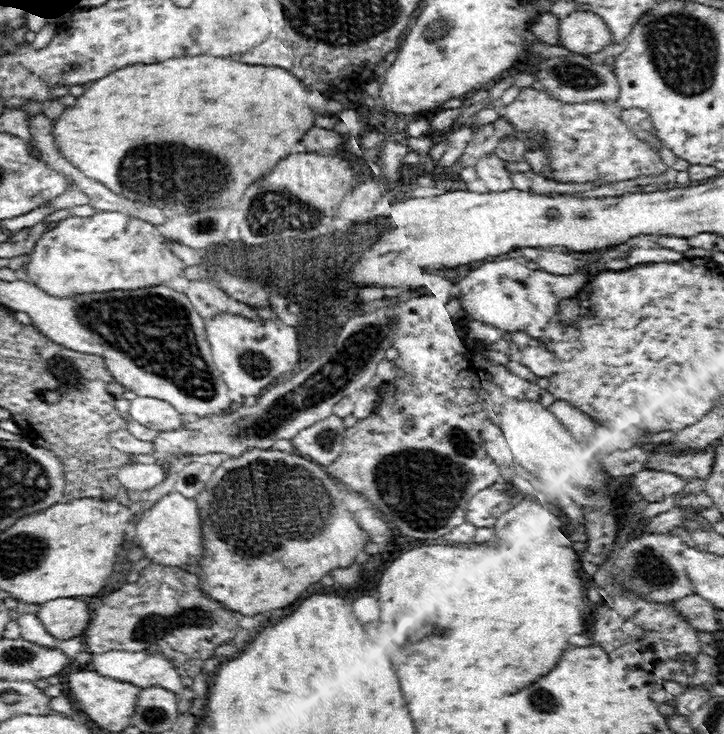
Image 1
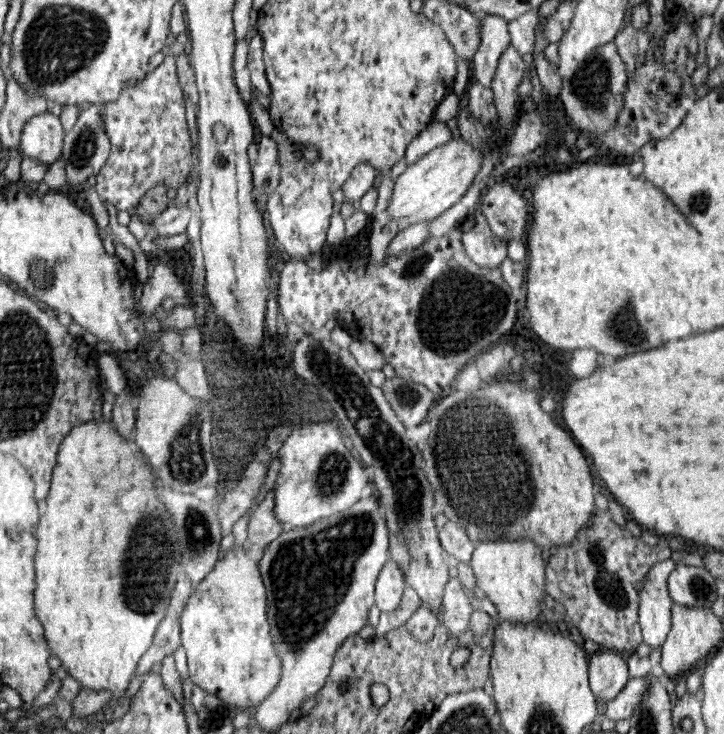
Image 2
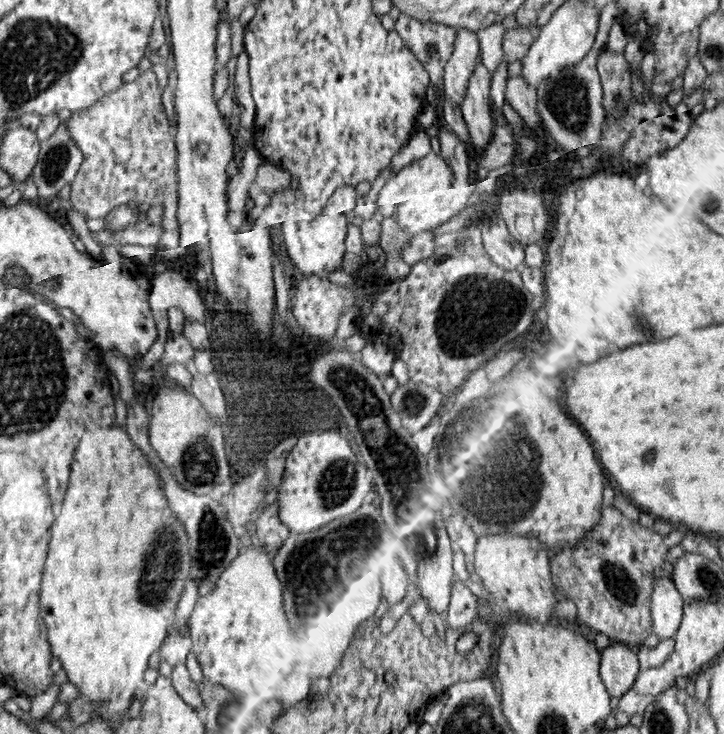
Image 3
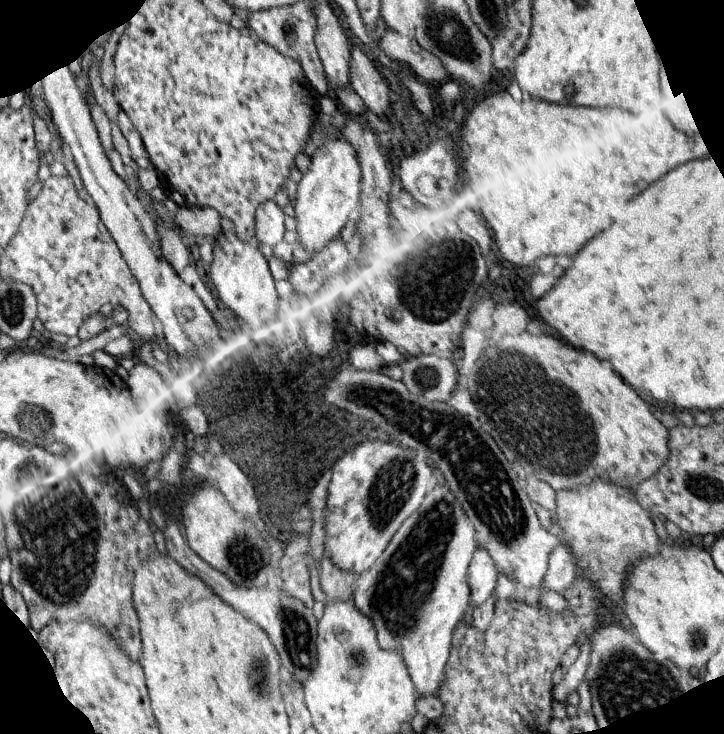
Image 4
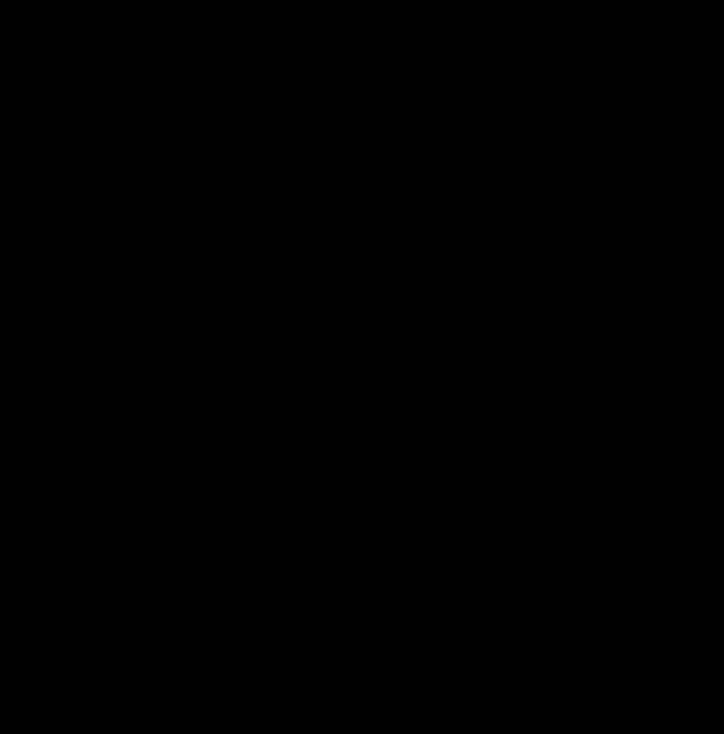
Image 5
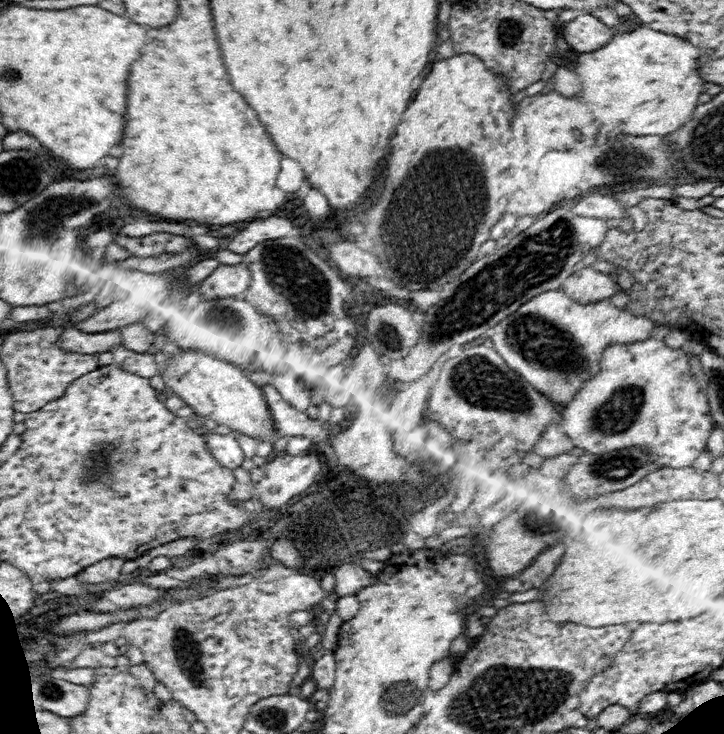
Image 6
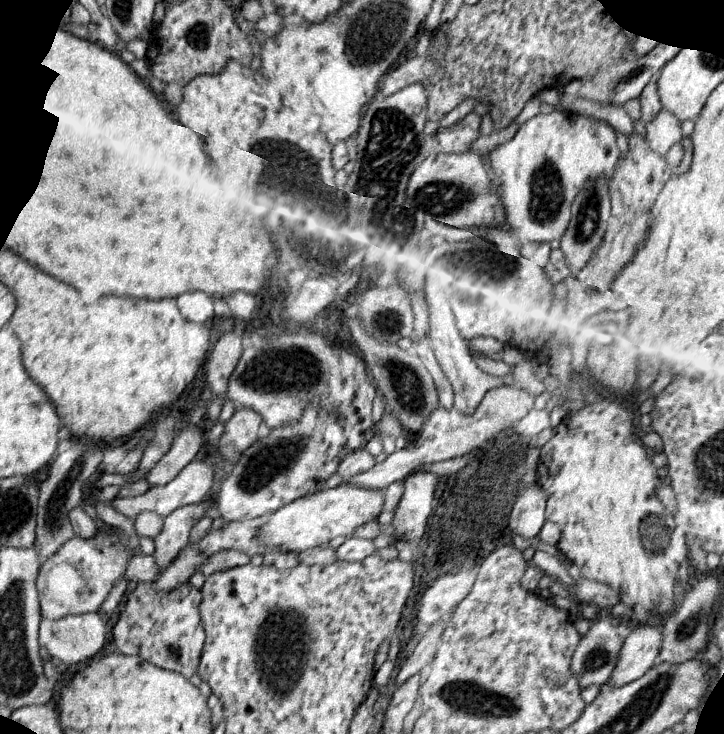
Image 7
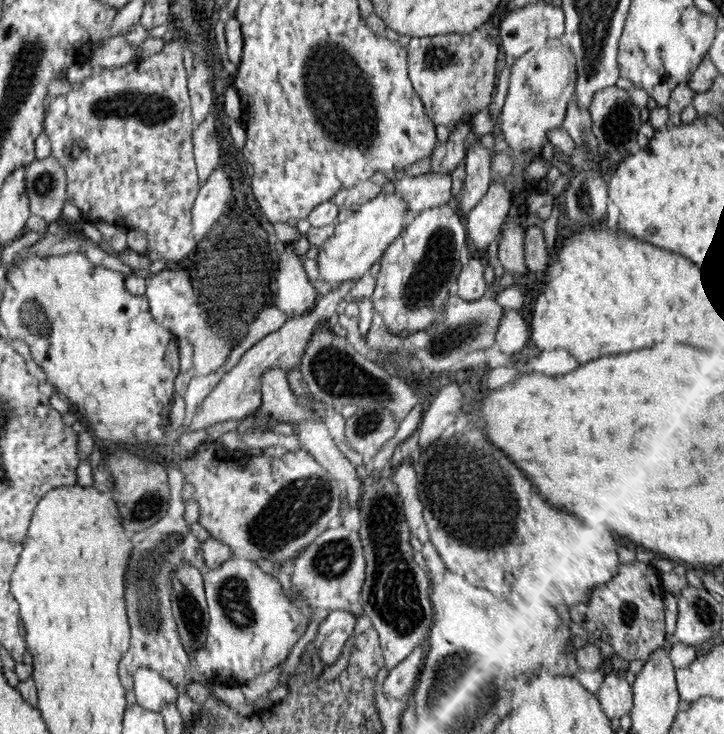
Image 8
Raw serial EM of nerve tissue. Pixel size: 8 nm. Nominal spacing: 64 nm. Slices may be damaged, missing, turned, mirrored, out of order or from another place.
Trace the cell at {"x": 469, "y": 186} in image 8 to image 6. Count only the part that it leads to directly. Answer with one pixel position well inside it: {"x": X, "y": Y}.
{"x": 118, "y": 315}

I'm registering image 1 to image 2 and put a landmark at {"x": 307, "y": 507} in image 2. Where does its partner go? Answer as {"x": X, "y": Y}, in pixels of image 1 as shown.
{"x": 219, "y": 336}

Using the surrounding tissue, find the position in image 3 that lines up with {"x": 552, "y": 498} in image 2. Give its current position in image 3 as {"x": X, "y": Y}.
{"x": 559, "y": 484}

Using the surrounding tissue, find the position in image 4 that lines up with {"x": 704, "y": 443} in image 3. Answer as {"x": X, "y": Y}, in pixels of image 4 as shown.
{"x": 707, "y": 313}

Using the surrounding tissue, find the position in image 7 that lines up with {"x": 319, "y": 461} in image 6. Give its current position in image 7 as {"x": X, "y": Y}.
{"x": 420, "y": 478}

